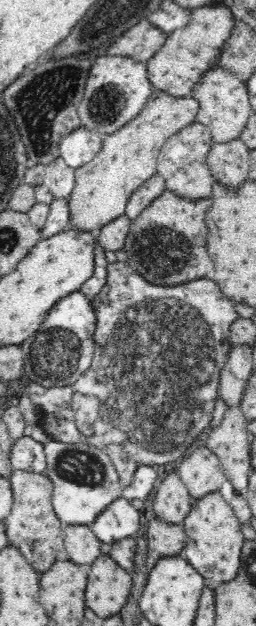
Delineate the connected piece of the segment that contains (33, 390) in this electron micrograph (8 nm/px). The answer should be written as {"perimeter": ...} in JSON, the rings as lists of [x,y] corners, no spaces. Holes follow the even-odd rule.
{"perimeter":[[[127,262],[109,263],[105,286],[91,298],[97,317],[91,366],[69,386],[45,388],[28,380],[23,383],[24,393],[35,407],[41,408],[43,422],[40,425],[53,441],[85,443],[99,450],[121,446],[138,465],[172,469],[183,460],[187,450],[195,446],[199,435],[209,429],[213,408],[219,398],[220,372],[233,346],[230,342],[231,324],[240,318],[235,304],[221,292],[213,278],[159,286],[143,279]],[[76,393],[96,396],[101,402],[91,437],[83,436],[77,430],[71,403]]]}

